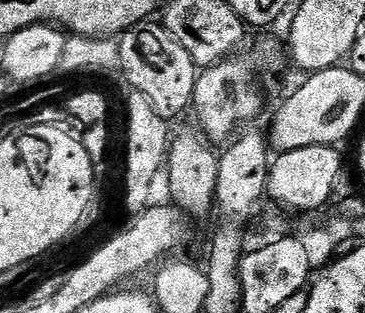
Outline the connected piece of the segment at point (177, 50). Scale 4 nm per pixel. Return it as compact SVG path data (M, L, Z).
M146 20L138 26L132 26L120 35L121 50L120 73L125 73L127 81L133 85L136 93L147 96L151 108L159 112L167 120L174 120L185 109L193 106L193 93L199 75L199 68L195 60L191 60L191 52L171 36L171 32L165 30L164 25L156 21Z

